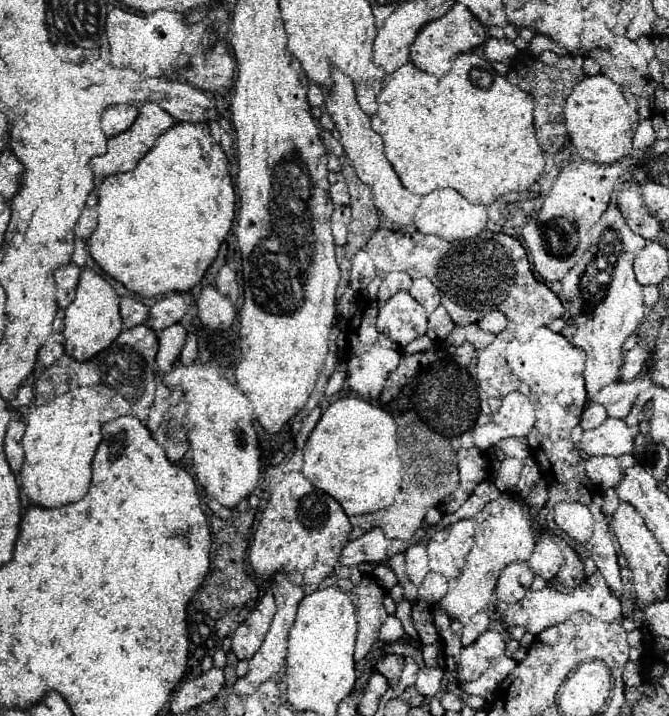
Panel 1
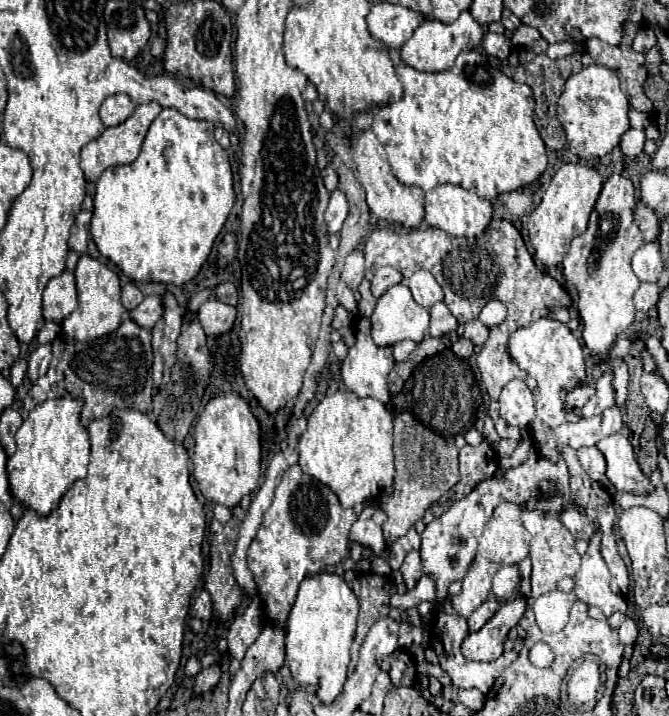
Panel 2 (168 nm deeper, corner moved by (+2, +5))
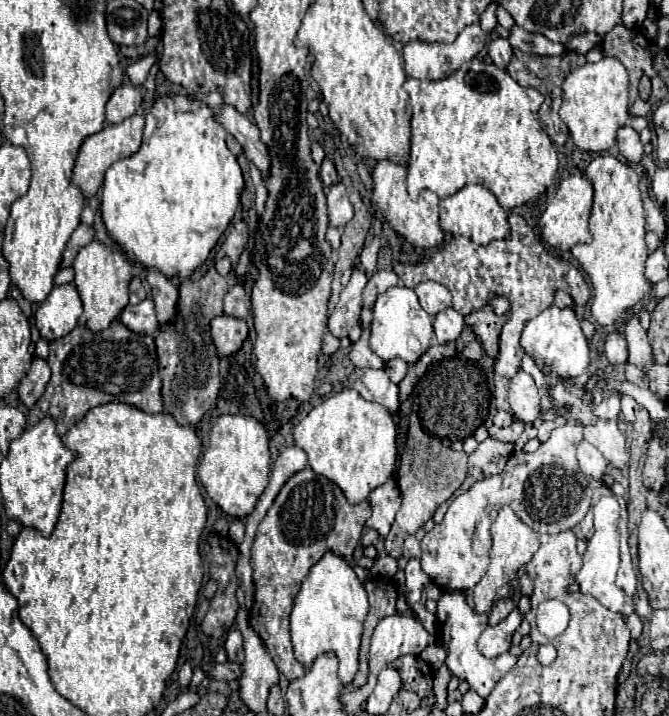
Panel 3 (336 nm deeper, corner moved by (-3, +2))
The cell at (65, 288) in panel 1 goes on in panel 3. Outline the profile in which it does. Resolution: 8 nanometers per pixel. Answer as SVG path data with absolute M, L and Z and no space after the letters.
M72 283L54 287L50 295L38 305L34 323L44 341L56 341L68 335L82 315L82 301Z

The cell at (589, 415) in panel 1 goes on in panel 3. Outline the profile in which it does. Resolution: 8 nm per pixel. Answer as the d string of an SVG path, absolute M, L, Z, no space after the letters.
M610 331L606 337L606 345L604 345L606 357L612 365L624 365L628 361L628 343L622 331Z

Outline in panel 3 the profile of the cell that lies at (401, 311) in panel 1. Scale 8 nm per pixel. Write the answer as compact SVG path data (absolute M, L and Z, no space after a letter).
M400 285L390 287L386 293L378 295L372 313L374 313L374 319L372 319L372 327L370 327L370 331L372 331L370 349L386 363L392 359L402 359L408 365L412 365L430 347L430 341L434 335L432 317L420 307L418 297L412 289L400 287Z

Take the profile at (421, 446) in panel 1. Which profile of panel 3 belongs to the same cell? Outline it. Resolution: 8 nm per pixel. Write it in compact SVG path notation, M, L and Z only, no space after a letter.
M410 425L408 441L406 441L404 451L402 451L402 455L400 455L400 467L398 467L398 487L400 487L400 491L402 491L402 507L400 507L400 511L398 511L398 515L396 515L396 521L394 521L392 529L390 529L390 533L388 533L386 539L384 539L384 545L386 545L388 555L392 555L394 559L400 559L400 557L402 557L402 543L404 543L404 539L410 537L410 535L414 535L428 519L432 519L434 511L436 511L444 501L448 501L448 499L452 497L452 493L464 483L464 479L466 479L466 469L468 469L466 461L468 461L468 455L466 455L464 451L456 453L456 451L452 451L442 439L436 439L436 437L426 435L426 433L420 429L420 425L416 425L416 429L412 429L412 425Z

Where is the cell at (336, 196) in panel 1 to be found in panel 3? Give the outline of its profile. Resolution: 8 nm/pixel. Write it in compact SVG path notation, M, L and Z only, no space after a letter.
M324 159L324 163L320 165L320 177L322 177L322 183L326 187L332 187L336 181L338 181L338 173L336 173L336 167L330 159Z

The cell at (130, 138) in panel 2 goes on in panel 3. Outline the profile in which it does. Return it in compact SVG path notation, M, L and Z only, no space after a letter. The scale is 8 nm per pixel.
M138 113L138 115L132 115L132 117L124 119L118 125L106 125L100 133L94 133L94 135L84 139L84 143L80 145L78 157L76 157L72 183L82 189L86 199L96 195L96 191L100 189L100 185L104 181L104 173L112 163L116 163L118 159L130 157L130 155L134 155L134 151L138 151L140 141L142 141L142 129L144 129L144 115Z

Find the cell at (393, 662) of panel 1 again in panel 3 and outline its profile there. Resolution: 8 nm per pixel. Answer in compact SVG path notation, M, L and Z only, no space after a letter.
M404 655L404 657L398 657L392 665L398 669L404 689L418 693L422 699L434 695L432 693L432 669L420 657Z

